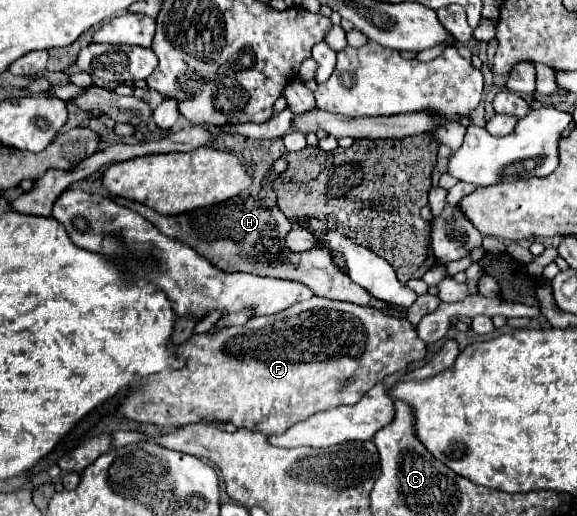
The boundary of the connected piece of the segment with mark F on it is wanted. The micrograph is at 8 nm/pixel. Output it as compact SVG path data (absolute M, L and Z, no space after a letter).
M311 297L305 303L297 303L281 313L273 313L273 315L261 315L257 319L247 321L241 327L223 327L219 331L213 333L203 333L203 335L193 335L187 343L183 343L181 347L173 347L175 353L185 357L185 367L183 369L175 369L175 371L161 371L153 377L141 379L133 385L141 385L139 389L135 389L119 407L119 411L139 423L153 423L159 427L171 427L171 423L179 423L179 421L187 421L187 423L195 423L195 421L205 421L205 423L261 423L261 429L289 429L299 421L305 421L307 417L319 413L319 411L327 411L339 405L355 405L377 381L385 379L387 375L401 371L407 367L407 363L419 361L423 359L423 341L419 339L415 327L407 321L407 319L397 319L397 317L389 317L385 315L381 309L373 309L373 307L363 307L363 305L355 305L349 301L335 301L335 299L327 299L327 297Z

